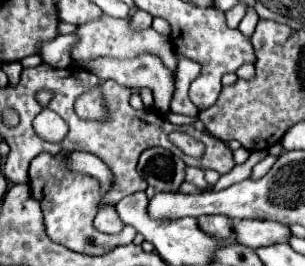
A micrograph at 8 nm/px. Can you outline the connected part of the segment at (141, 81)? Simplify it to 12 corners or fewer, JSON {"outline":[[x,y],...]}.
{"outline":[[156,54],[94,58],[100,80],[148,88],[160,114],[170,110],[174,74]]}

